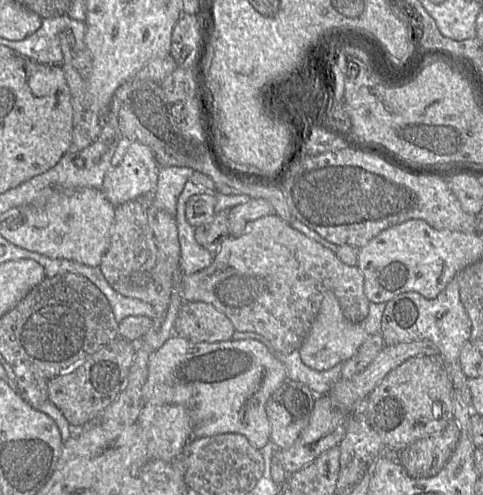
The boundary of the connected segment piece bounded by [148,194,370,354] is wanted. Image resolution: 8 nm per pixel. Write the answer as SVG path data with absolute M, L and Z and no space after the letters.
M152 194L148 223L166 261L166 271L172 274L172 286L180 283L182 303L210 303L231 320L237 331L258 333L283 354L291 354L300 348L327 291L334 293L347 320L363 322L369 313L370 302L364 293L364 278L359 268L344 264L334 252L275 214L249 223L238 237L226 236L212 264L190 275L180 272L176 220L152 203Z

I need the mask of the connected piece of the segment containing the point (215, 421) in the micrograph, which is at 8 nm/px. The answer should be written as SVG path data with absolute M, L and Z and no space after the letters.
M173 334L149 357L142 401L184 406L190 418L191 438L239 433L260 450L270 441L266 403L286 379L283 363L257 340L209 343Z

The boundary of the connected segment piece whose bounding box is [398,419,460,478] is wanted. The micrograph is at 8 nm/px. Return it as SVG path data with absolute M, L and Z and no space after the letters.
M453 419L441 433L418 439L401 449L398 463L412 478L432 477L449 460L459 435L459 425Z

